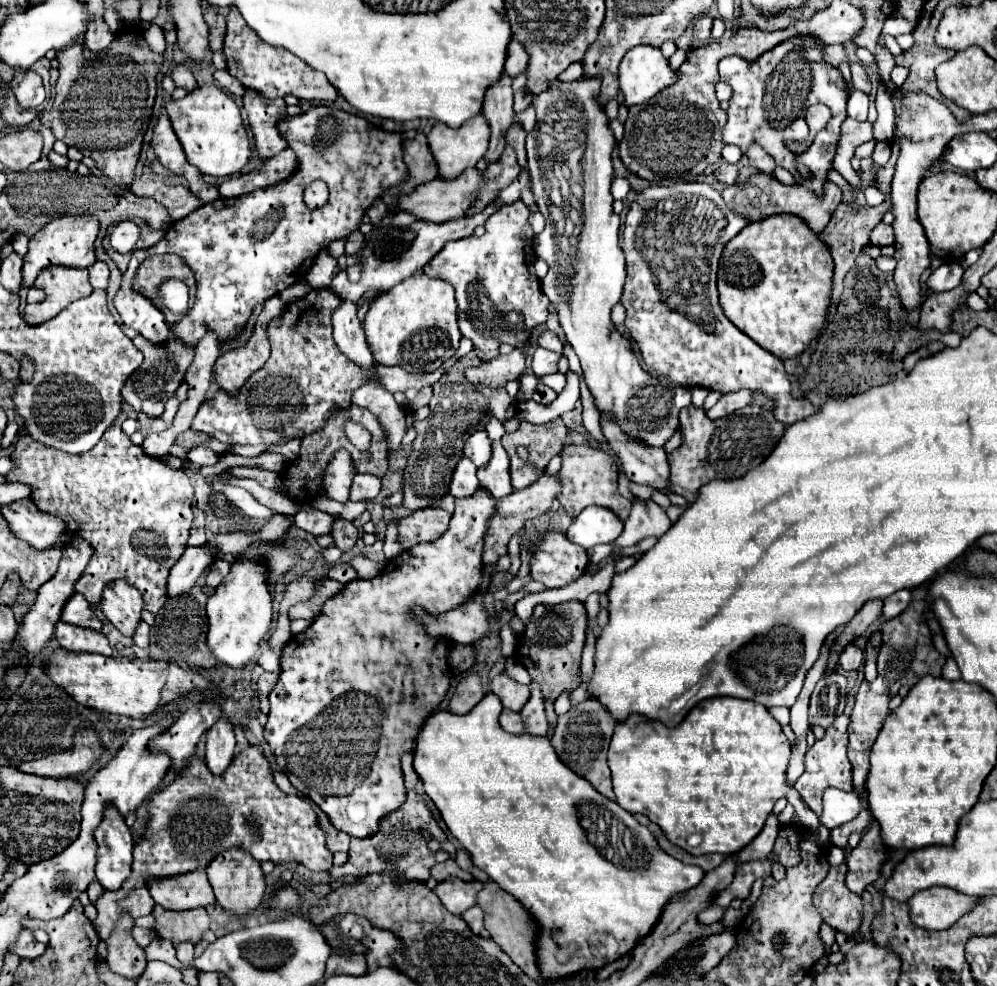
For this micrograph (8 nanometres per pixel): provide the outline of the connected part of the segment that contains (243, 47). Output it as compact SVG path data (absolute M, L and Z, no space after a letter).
M230 8L228 16L228 30L226 30L226 40L224 40L224 56L228 62L228 72L246 88L252 88L266 98L282 98L286 94L294 94L296 98L306 98L306 100L334 100L338 96L336 88L328 82L328 78L310 68L304 60L294 56L292 52L284 48L272 48L264 44L256 32L248 28L248 24L242 20L236 8Z

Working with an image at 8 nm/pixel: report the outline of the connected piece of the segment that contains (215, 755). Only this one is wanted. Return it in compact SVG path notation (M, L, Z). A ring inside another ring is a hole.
M218 720L206 736L206 766L214 776L222 776L234 758L234 730L226 720Z

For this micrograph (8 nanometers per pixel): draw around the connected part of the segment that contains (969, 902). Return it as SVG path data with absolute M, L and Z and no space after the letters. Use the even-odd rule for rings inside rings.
M928 888L916 892L908 900L910 920L926 930L946 930L950 928L964 912L976 906L980 898L964 896L950 888Z

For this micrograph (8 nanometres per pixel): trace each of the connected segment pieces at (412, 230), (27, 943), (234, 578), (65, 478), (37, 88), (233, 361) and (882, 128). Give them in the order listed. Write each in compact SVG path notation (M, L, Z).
M520 172L520 176L500 192L500 196L488 204L482 212L478 214L472 214L472 216L462 216L462 218L456 218L452 222L442 222L442 224L432 224L432 222L426 222L426 220L418 220L410 226L404 226L404 228L398 228L398 226L392 226L392 224L382 224L380 232L376 236L372 236L374 240L370 240L362 252L362 260L364 260L364 270L362 270L362 278L358 284L352 284L348 282L346 278L346 272L340 270L338 276L334 276L332 280L332 290L344 298L344 300L352 300L352 302L358 302L364 292L370 292L370 290L390 290L392 286L400 284L402 280L406 280L408 276L412 276L416 270L420 270L428 260L432 260L432 256L436 252L440 252L444 248L446 242L452 242L452 240L460 240L460 238L466 238L474 232L476 226L482 226L488 216L492 216L492 212L496 212L502 204L512 204L516 200L520 200L520 194L522 190L528 186L530 188L532 180L528 176L528 172Z
M26 928L20 932L16 944L12 944L12 948L10 948L10 952L14 952L20 958L26 958L26 960L34 960L34 958L42 956L44 950L46 950L46 944L36 942L34 936L32 936L32 932L26 930Z
M236 560L230 574L214 590L206 604L208 634L206 646L218 662L230 668L246 668L246 664L258 656L260 642L266 636L272 622L272 594L266 586L266 568L256 560Z
M120 426L108 428L100 442L84 454L66 454L62 450L40 444L32 436L24 436L16 442L16 448L10 458L16 468L8 472L6 482L28 484L32 488L30 498L38 510L64 520L70 538L84 538L94 548L90 564L74 586L76 592L80 592L90 602L90 606L98 608L108 582L124 578L142 594L144 610L158 614L158 610L166 602L166 576L180 558L180 552L184 552L188 532L194 520L194 490L188 474L184 470L172 468L164 460L148 456L140 446L130 442L130 438L120 430Z
M34 70L18 72L10 86L22 108L38 108L44 100L42 78Z
M278 294L268 298L256 320L250 340L240 348L232 348L224 352L216 360L216 366L214 366L216 380L222 390L226 390L228 394L236 394L240 386L250 378L250 374L256 372L268 360L270 344L266 338L266 328L268 328L268 322L284 310L284 306L286 304L280 300Z
M878 80L878 92L876 92L874 104L878 108L878 118L874 122L874 138L890 142L892 126L894 126L894 104L892 104L888 86L882 80Z

